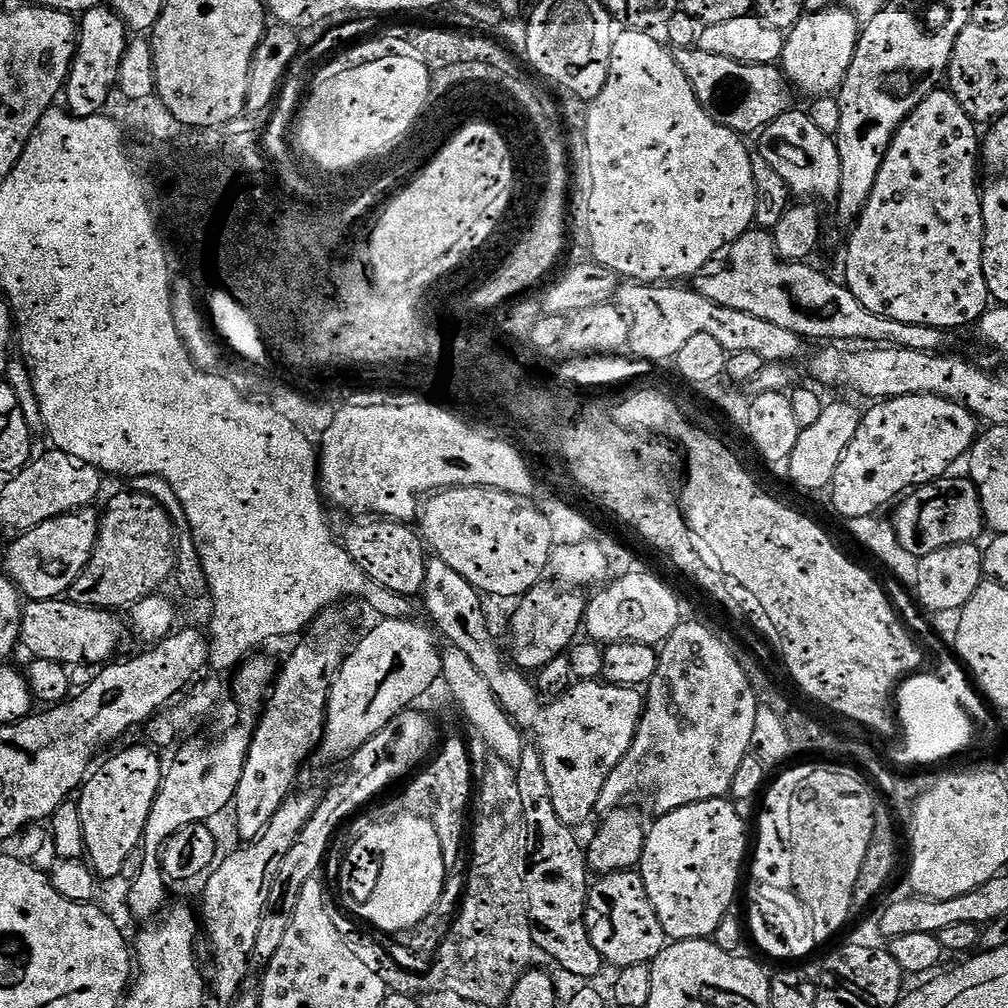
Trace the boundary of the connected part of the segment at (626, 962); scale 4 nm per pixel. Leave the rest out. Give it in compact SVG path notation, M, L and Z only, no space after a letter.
M639 871L610 872L599 877L600 880L588 890L588 901L584 911L584 921L588 927L588 937L598 950L598 954L617 969L629 968L635 964L651 965L658 953L666 946L666 937L658 914L646 894Z

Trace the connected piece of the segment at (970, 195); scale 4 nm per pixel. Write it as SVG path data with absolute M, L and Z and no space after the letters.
M947 90L931 92L922 103L902 122L902 126L894 134L890 146L886 150L886 158L882 162L882 170L878 170L878 182L874 182L874 190L860 211L860 218L851 229L852 237L848 240L848 253L844 256L843 283L870 310L870 314L878 314L882 318L894 318L894 322L906 322L918 326L930 326L941 330L948 328L964 328L967 324L975 325L984 315L990 304L986 278L982 270L982 254L984 253L984 205L982 192L976 189L976 160L982 156L982 140L978 135L978 125L962 110L962 106Z

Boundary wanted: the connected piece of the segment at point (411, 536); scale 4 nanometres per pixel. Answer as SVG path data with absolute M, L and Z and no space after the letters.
M377 519L376 524L352 524L342 535L344 549L348 557L360 567L378 586L399 596L419 597L424 590L425 545L407 523Z

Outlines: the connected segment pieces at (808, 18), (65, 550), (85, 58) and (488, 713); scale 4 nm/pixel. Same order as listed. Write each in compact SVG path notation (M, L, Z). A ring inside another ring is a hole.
M833 6L801 16L787 33L782 71L793 89L801 88L808 98L828 98L839 89L850 70L861 25L846 9Z
M92 510L67 512L65 516L43 520L38 526L15 537L17 540L4 556L3 571L29 601L63 597L90 562L99 532L100 522Z
M101 2L79 17L76 57L72 60L68 83L62 93L62 100L68 103L66 108L71 115L90 118L103 113L106 100L118 88L118 81L122 76L120 67L123 66L124 55L128 52L128 36L130 37L130 29L107 3Z
M448 646L443 649L440 666L442 684L448 687L453 702L460 707L460 712L468 719L469 726L484 739L485 746L492 751L491 755L513 766L519 764L526 747L525 733L512 721L512 717L501 704L500 697L494 694L494 690L490 690L490 682L486 682L486 678L478 674L474 662L470 662L470 658L466 658L462 650Z

